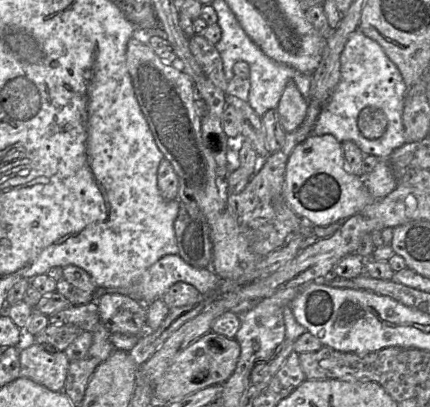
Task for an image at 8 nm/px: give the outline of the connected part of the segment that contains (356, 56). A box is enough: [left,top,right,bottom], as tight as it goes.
[312,29,407,160]

